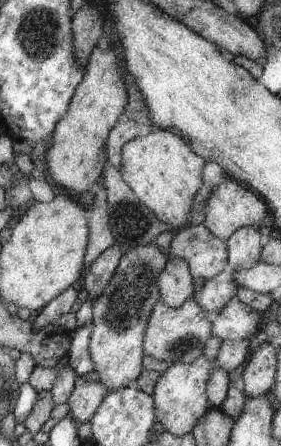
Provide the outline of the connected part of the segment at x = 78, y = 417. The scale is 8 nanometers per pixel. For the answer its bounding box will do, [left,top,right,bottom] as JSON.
[67,375,107,425]

